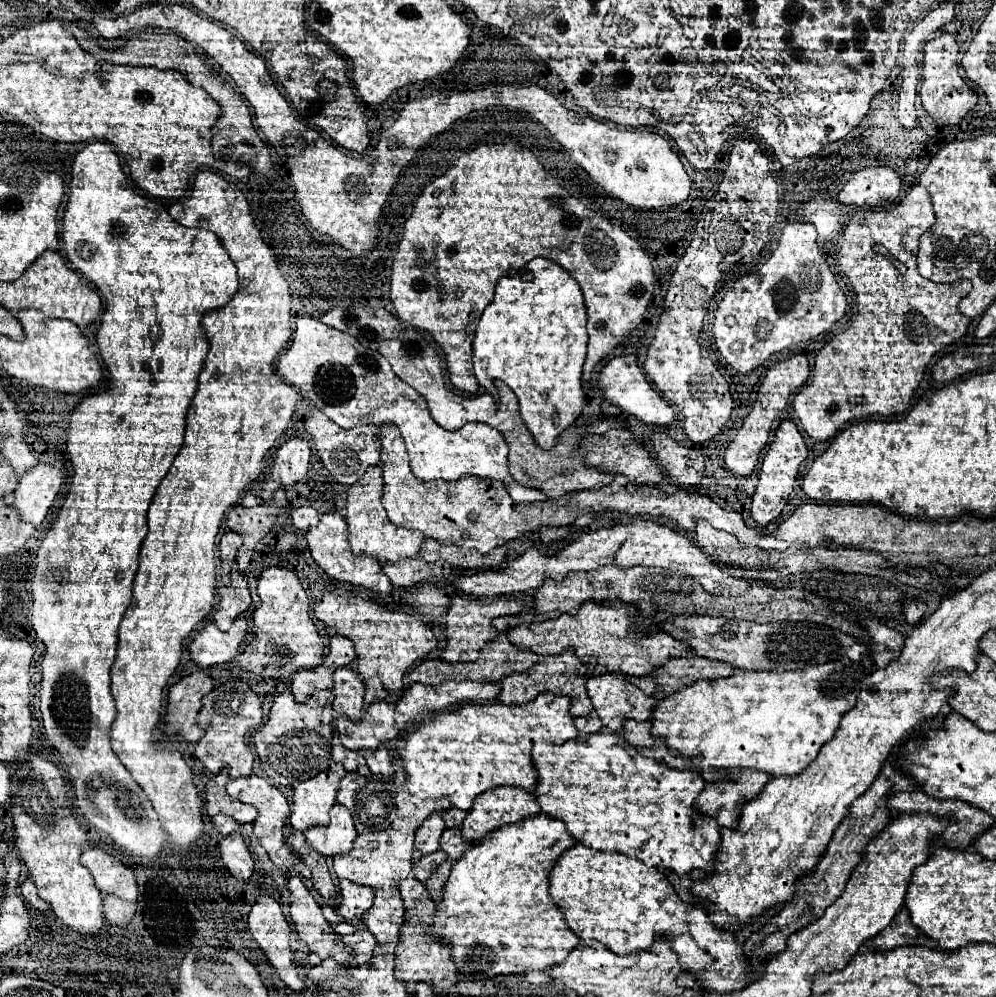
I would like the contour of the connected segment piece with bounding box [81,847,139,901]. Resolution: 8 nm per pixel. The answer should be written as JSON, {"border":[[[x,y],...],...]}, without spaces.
{"border":[[[89,847],[81,855],[81,863],[91,871],[95,885],[103,895],[113,893],[125,901],[137,901],[139,891],[131,867],[123,865],[119,859],[99,847]]]}

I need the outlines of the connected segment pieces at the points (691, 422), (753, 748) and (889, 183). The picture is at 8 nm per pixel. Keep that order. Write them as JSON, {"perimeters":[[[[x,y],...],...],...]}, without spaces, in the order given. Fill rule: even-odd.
{"perimeters":[[[[665,303],[653,343],[645,359],[645,373],[665,399],[685,417],[685,431],[693,443],[717,435],[729,421],[733,399],[729,383],[711,361],[709,345],[713,339],[713,303]]],[[[847,657],[783,673],[753,673],[739,669],[731,677],[697,681],[661,699],[651,717],[653,737],[665,737],[665,745],[675,757],[701,755],[697,773],[727,767],[753,767],[773,777],[797,775],[815,759],[819,749],[833,739],[841,717],[855,705],[863,679],[863,667]]],[[[867,167],[857,171],[841,189],[837,199],[845,205],[883,207],[899,197],[901,179],[889,167]]]]}

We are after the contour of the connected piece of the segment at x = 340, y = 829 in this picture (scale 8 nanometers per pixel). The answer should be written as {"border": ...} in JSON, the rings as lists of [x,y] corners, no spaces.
{"border":[[[335,803],[331,807],[329,825],[313,825],[305,831],[309,845],[325,857],[333,857],[337,853],[347,853],[357,837],[357,829],[353,825],[351,813]]]}

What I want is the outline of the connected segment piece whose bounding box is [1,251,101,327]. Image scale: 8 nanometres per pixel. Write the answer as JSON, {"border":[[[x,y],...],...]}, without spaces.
{"border":[[[47,251],[21,273],[15,281],[3,283],[1,285],[1,299],[3,307],[9,309],[11,313],[17,313],[21,309],[39,309],[47,317],[57,317],[57,319],[69,319],[77,327],[89,325],[99,313],[101,313],[101,299],[95,293],[95,289],[83,281],[71,267],[67,267],[65,259],[57,251]]]}

